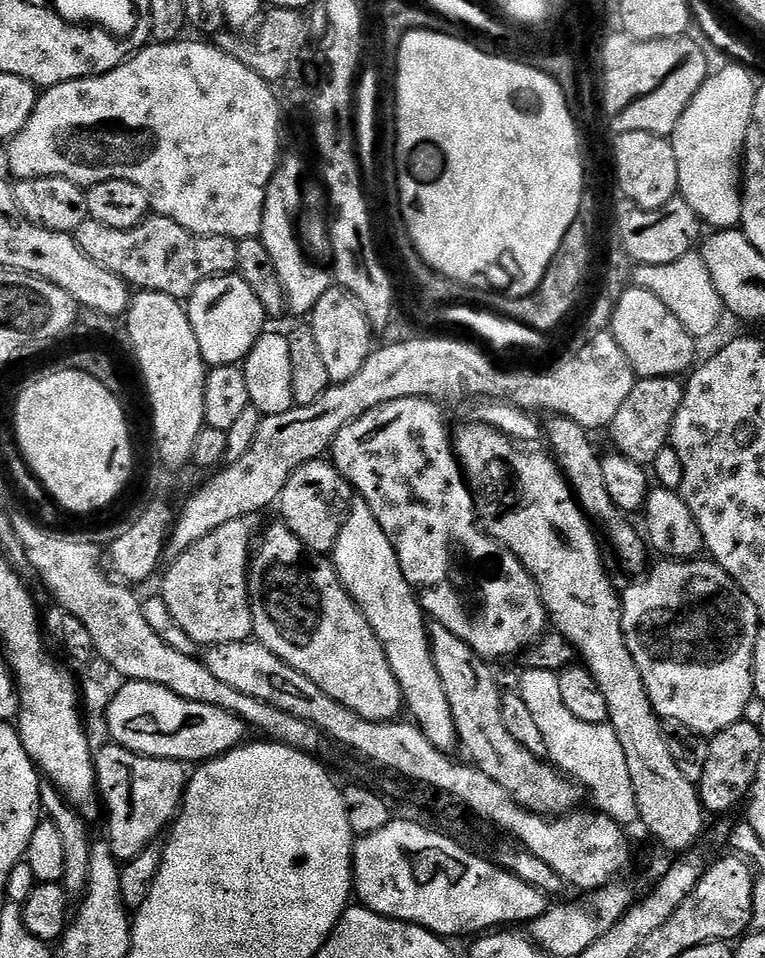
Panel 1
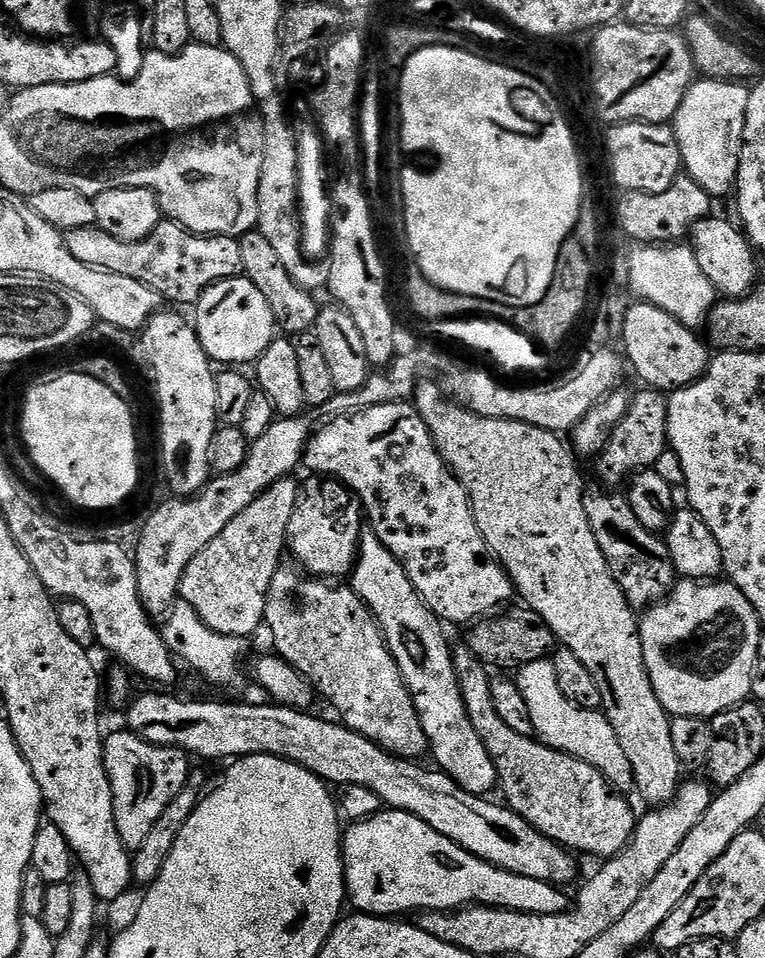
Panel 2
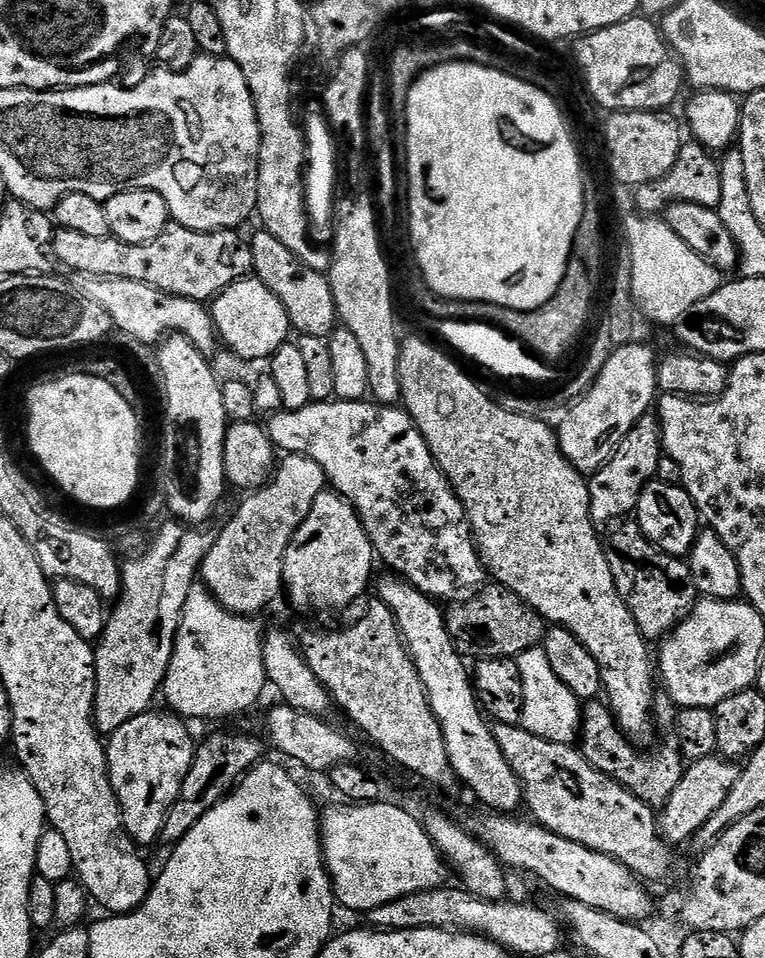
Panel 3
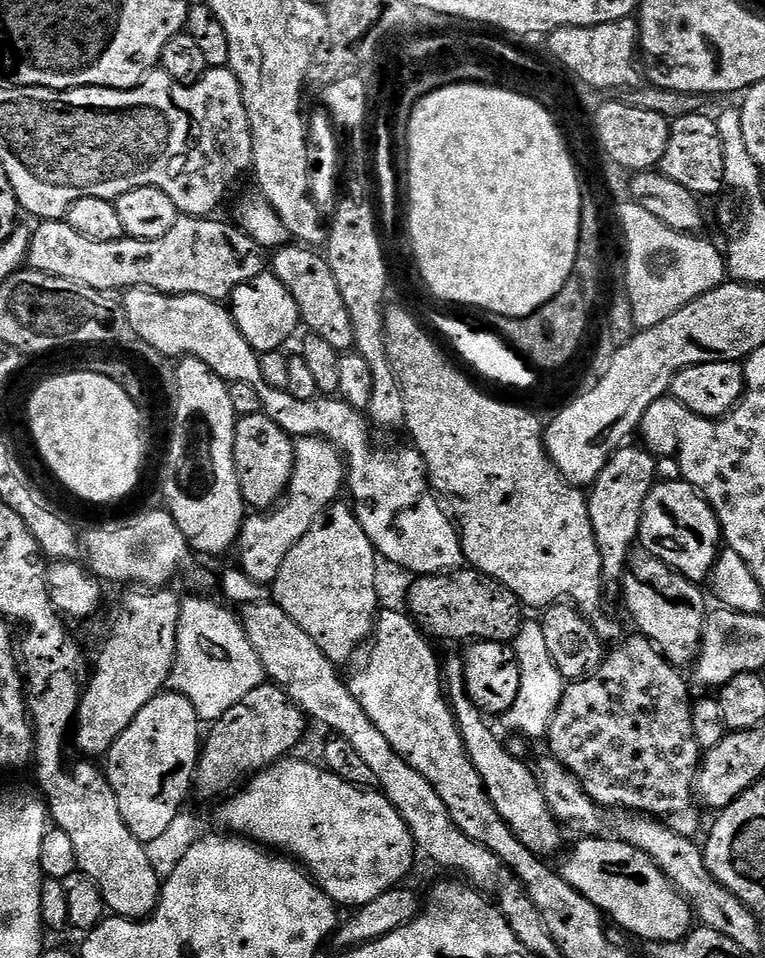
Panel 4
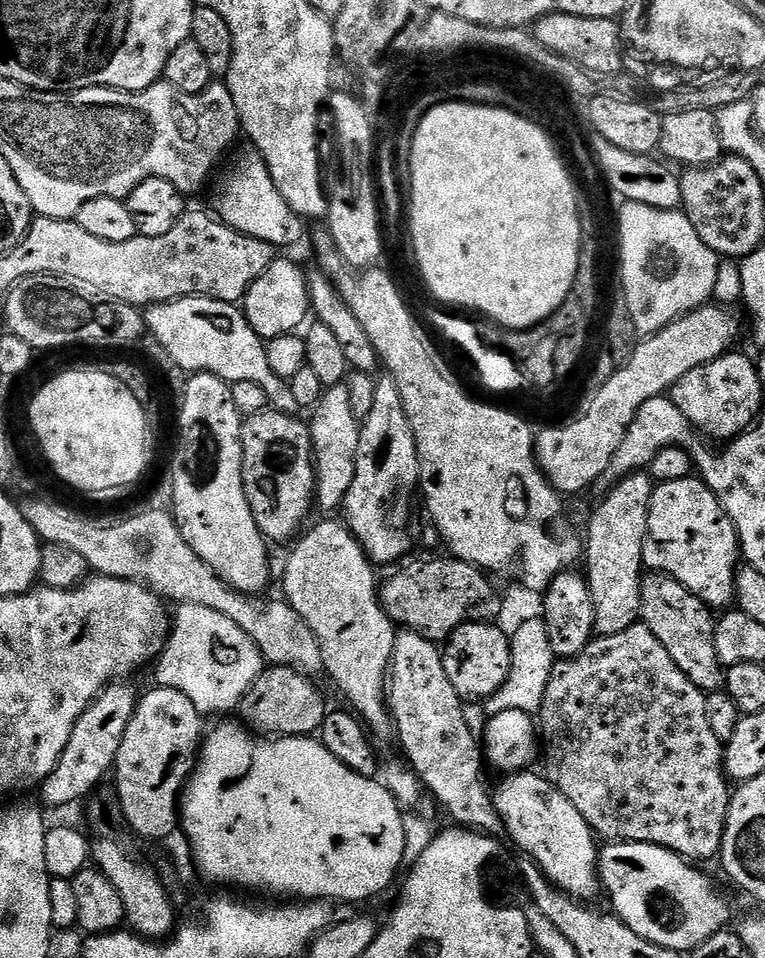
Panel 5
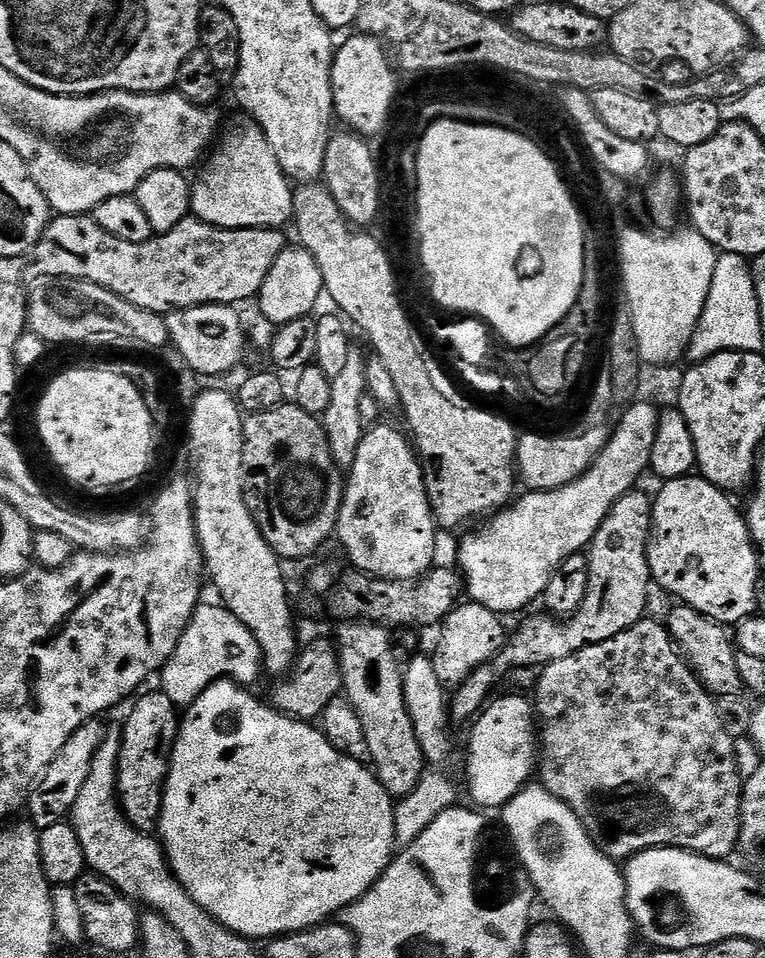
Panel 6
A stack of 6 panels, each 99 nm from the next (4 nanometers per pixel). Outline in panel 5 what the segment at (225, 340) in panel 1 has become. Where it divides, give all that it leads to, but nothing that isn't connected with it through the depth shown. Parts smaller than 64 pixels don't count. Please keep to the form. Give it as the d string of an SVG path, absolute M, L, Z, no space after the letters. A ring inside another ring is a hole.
M273 260L271 266L255 280L245 294L242 311L250 326L265 342L295 333L299 329L296 327L300 323L303 325L310 316L308 278L305 269L300 269L292 260Z

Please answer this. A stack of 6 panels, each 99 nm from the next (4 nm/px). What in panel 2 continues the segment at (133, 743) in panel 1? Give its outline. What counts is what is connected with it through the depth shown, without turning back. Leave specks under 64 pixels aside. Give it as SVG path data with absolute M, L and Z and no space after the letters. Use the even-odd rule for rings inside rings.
M156 692L150 693L149 696L138 696L127 705L127 727L151 744L183 748L193 757L201 756L204 760L224 760L223 762L241 756L280 756L283 760L289 760L310 770L329 786L354 784L366 786L366 790L374 790L374 794L378 794L381 805L422 818L422 822L438 830L438 834L455 840L479 860L490 862L502 870L522 874L526 878L538 878L542 882L550 882L557 886L568 886L576 876L577 857L569 849L546 838L538 830L534 830L530 822L523 820L511 808L500 802L491 804L483 795L475 796L462 790L444 772L433 770L431 767L423 768L416 760L405 760L402 756L395 756L394 753L380 748L373 740L367 740L352 728L344 727L343 723L331 724L320 716L311 716L311 711L300 711L275 702L219 704L216 700L179 700L176 696L159 696Z

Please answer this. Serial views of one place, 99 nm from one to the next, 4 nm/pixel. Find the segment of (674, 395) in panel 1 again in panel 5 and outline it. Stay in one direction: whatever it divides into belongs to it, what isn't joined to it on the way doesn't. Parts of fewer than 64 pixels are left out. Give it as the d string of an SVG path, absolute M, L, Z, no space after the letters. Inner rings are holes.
M647 471L632 472L615 481L588 520L586 579L592 591L596 632L601 636L622 634L640 620L640 581L646 575L644 539L648 536L648 507L654 481Z

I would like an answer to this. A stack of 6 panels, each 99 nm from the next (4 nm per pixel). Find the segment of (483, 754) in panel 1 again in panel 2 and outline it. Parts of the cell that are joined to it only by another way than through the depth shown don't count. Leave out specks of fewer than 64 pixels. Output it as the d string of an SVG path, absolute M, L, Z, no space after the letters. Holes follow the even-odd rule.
M467 646L457 647L452 661L458 686L462 690L462 702L466 702L466 714L470 714L470 722L474 722L474 730L478 730L478 738L482 738L496 767L498 788L499 791L504 791L503 803L513 812L517 812L523 820L530 822L534 830L573 853L585 852L588 856L600 856L599 858L617 856L630 842L632 832L636 828L638 812L620 797L623 795L618 794L617 789L613 788L608 779L594 766L541 744L532 736L523 736L510 730L510 726L506 726L506 722L502 722L502 718L498 718L494 710L494 698L490 698L493 677L488 676L489 669L473 656Z

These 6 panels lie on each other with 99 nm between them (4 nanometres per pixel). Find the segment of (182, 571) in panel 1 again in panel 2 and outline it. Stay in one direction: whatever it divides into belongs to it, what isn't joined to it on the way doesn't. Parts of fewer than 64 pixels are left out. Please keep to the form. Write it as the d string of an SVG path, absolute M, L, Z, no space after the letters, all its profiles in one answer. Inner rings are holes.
M285 478L266 489L186 566L179 599L194 606L198 618L212 630L241 638L249 638L259 628L261 631L270 582L282 567L280 559L286 556L288 527L300 493L300 484L294 481Z

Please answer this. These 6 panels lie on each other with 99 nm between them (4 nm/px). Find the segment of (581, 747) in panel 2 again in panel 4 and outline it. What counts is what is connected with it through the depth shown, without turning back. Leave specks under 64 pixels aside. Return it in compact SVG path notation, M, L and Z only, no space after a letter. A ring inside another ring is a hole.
M525 619L521 623L514 647L520 671L518 698L514 698L514 706L510 706L510 710L503 713L502 721L504 720L505 726L512 731L512 734L535 742L539 736L540 739L547 737L548 727L564 693L566 681L562 674L558 674L558 666L554 666L554 658L550 658L550 650L546 647L546 637L542 634L539 619Z

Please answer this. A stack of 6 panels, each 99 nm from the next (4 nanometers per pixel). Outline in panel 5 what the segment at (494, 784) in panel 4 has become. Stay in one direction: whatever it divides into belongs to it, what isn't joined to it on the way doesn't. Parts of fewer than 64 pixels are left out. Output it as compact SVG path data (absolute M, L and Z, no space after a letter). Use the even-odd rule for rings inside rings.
M525 770L505 775L500 785L494 788L496 809L500 815L503 831L508 831L508 836L524 851L523 855L537 864L547 880L554 887L566 893L567 896L581 902L592 902L596 895L601 895L602 885L598 871L598 840L591 826L574 810L573 804L566 798L566 794L558 791L548 781L547 775L539 771Z

